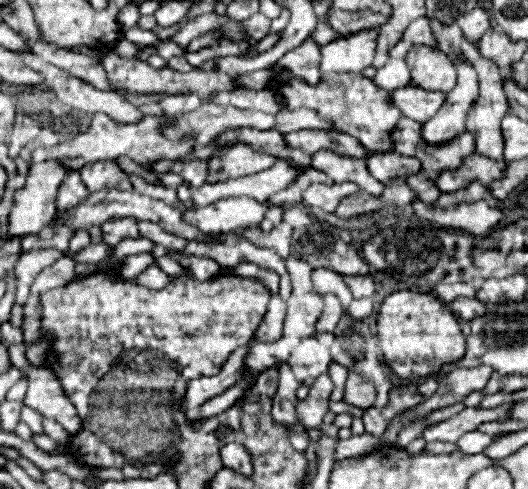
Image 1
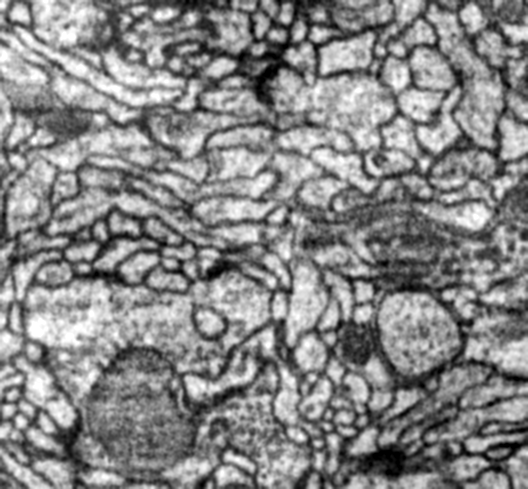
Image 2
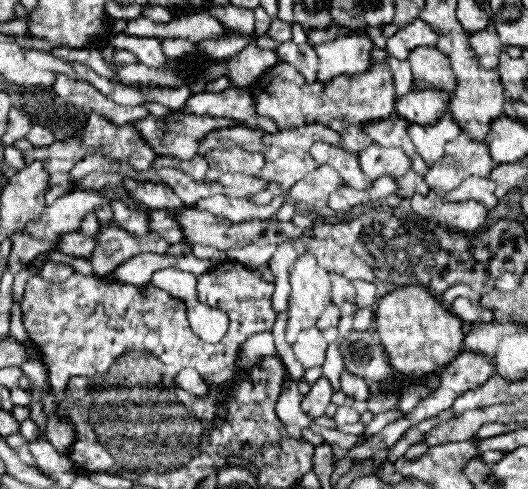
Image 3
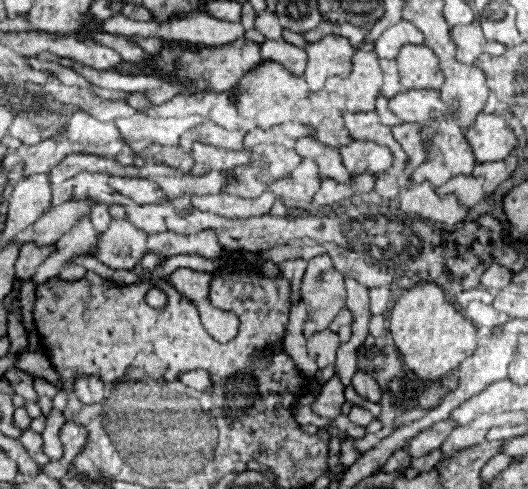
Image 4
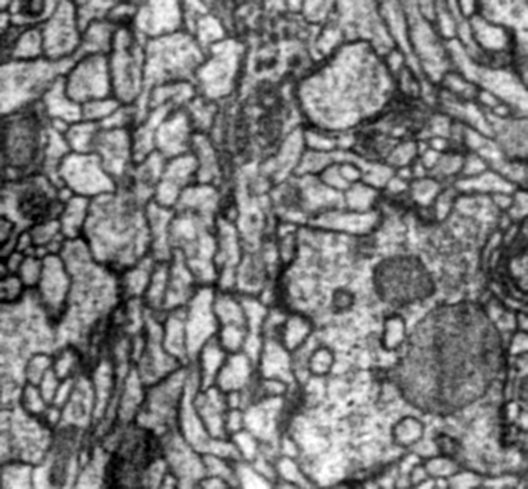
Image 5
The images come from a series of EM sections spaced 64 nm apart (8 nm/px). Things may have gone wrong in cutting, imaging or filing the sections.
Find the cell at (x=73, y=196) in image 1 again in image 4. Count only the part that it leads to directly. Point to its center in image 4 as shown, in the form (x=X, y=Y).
(x=62, y=190)

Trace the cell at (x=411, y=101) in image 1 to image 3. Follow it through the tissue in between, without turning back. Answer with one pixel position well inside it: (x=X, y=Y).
(x=421, y=107)

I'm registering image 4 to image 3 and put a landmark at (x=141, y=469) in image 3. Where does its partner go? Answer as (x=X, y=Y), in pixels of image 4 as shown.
(x=154, y=471)

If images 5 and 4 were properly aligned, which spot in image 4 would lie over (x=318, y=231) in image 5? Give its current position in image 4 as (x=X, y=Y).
(x=290, y=301)

